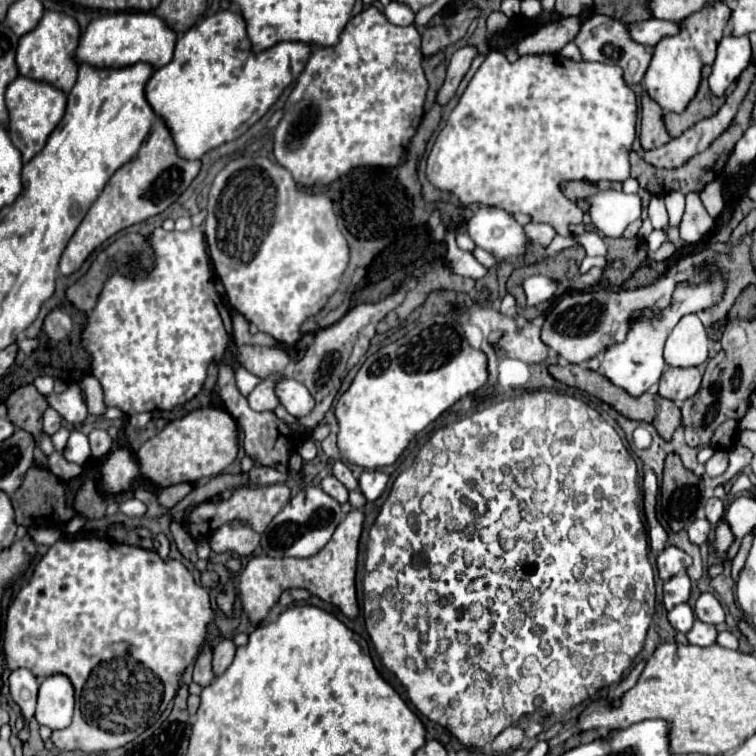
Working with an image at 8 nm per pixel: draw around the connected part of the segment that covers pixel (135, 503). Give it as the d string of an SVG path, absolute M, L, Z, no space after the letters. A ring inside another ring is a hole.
M131 498L125 500L125 502L121 502L119 510L121 510L123 514L127 514L128 517L141 517L146 513L147 507L141 501ZM139 506L141 506L141 508L139 508Z

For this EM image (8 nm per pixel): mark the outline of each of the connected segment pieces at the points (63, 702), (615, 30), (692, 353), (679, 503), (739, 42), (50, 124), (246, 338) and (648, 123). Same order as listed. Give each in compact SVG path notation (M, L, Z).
M55 674L39 682L37 712L35 712L39 724L49 726L51 730L67 728L71 724L73 704L75 704L75 690L71 680L67 680L67 676Z
M595 12L583 22L579 34L575 36L575 44L579 46L581 58L585 62L601 62L601 64L619 66L623 70L623 80L627 84L639 84L649 66L649 60L651 60L651 50L629 38L627 24L623 24L615 18L603 16L603 14L595 14Z
M687 314L671 330L665 342L663 358L669 366L701 366L709 354L709 338L695 314Z
M669 454L659 498L659 518L663 524L669 524L671 530L685 528L695 518L701 494L701 478L683 468L677 454Z
M725 34L717 46L717 58L713 62L713 72L709 76L709 86L713 94L721 96L729 88L729 84L741 76L749 62L751 62L749 38Z
M17 76L7 88L7 108L9 108L9 136L13 144L21 150L23 162L29 162L47 142L47 136L59 124L65 112L67 96L63 90L51 86L49 82L31 80L25 76Z
M235 314L233 316L233 340L237 346L243 346L243 344L261 344L261 346L275 346L277 340L273 336L267 336L265 332L257 332L257 334L251 334L249 332L249 322Z
M647 94L641 98L641 134L639 134L643 150L653 150L671 140L663 124L663 110L655 104Z

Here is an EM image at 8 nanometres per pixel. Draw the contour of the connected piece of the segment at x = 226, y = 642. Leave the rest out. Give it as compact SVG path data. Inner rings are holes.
M221 638L217 642L215 652L213 652L213 674L215 676L219 676L219 674L223 674L227 670L227 666L231 664L231 660L235 656L235 648L237 646L229 638Z

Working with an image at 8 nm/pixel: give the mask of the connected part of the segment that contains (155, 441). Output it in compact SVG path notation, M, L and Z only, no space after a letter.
M201 408L169 422L157 436L149 438L137 454L137 474L151 480L157 488L179 482L197 482L225 470L239 450L239 426L223 408Z

